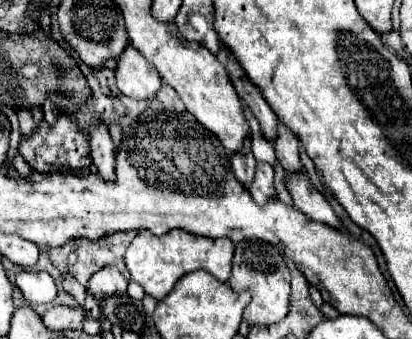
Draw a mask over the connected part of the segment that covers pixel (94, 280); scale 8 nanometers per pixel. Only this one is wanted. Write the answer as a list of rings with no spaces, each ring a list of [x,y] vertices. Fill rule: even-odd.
[[[100,268],[88,282],[88,290],[94,294],[96,302],[102,302],[106,296],[112,296],[116,292],[126,292],[128,280],[118,268]]]

